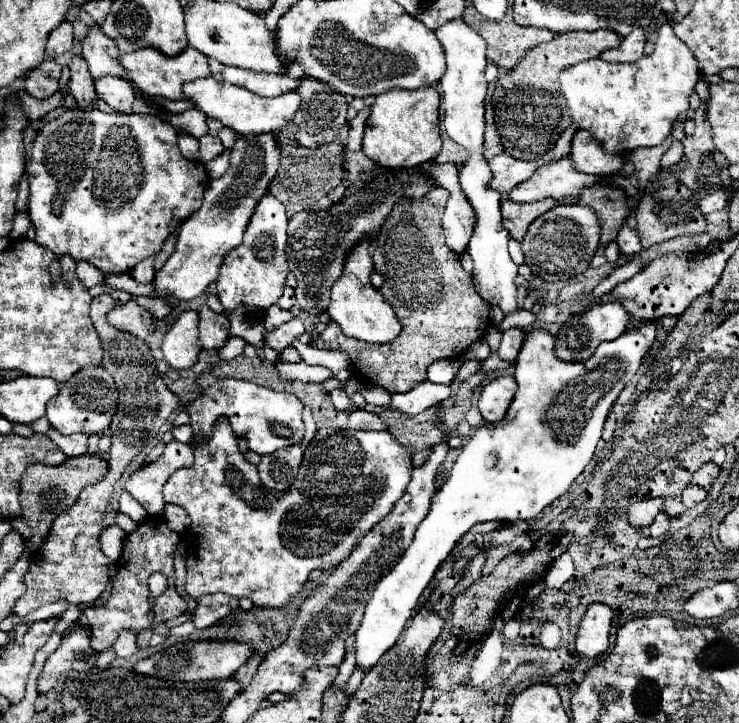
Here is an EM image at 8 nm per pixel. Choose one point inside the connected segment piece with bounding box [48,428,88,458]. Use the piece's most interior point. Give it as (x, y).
(75, 445)

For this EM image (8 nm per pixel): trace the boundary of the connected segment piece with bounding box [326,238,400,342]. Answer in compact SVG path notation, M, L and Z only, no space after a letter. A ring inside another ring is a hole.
M362 238L354 248L350 248L342 276L332 286L330 304L326 312L334 322L340 324L346 336L352 336L364 342L390 342L398 336L400 322L394 310L390 308L390 304L370 284L370 272L374 268L372 268L372 256L368 254L368 246L370 246L370 240Z

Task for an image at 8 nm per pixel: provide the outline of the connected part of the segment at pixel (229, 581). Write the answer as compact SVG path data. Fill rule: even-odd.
M218 418L214 428L212 428L212 436L210 438L200 438L198 434L192 436L192 452L194 452L194 464L190 468L182 468L178 472L174 472L166 486L164 486L164 500L170 504L178 504L182 506L190 520L192 520L192 534L198 540L198 548L192 548L192 554L188 558L188 578L186 578L186 592L198 602L204 594L214 594L214 592L226 592L234 598L248 598L252 600L256 606L262 608L282 608L286 606L308 582L308 576L312 570L330 570L334 566L338 566L342 560L346 560L346 556L350 556L350 552L354 550L354 546L370 532L370 528L374 524L378 524L378 520L382 520L394 506L394 502L402 496L402 492L406 490L408 482L410 482L410 474L412 474L412 454L410 448L402 446L390 432L364 432L364 430L340 430L340 428L320 428L314 436L314 440L304 448L304 460L298 472L298 480L294 482L294 490L288 492L276 492L270 494L268 488L260 486L260 476L258 476L258 468L254 464L250 464L244 454L240 454L238 450L238 440L228 424L226 418Z

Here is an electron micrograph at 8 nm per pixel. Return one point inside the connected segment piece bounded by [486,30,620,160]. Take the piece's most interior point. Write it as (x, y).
(529, 113)

